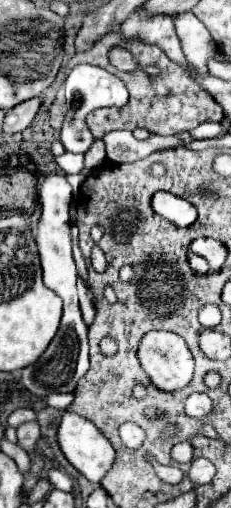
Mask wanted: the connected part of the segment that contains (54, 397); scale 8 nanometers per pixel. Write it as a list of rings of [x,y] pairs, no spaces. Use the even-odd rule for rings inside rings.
[[[52,393],[48,395],[48,405],[56,407],[56,409],[68,409],[74,401],[74,393]]]

